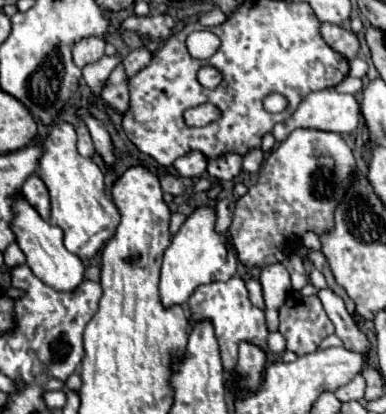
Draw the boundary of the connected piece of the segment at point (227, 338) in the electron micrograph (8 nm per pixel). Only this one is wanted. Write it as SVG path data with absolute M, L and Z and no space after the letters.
M232 277L228 281L216 281L208 285L200 285L194 295L188 299L188 311L190 311L190 329L196 321L210 321L214 325L214 335L220 345L222 353L222 365L224 371L234 373L238 363L238 345L242 341L252 343L264 351L268 351L268 329L264 323L264 311L254 307L248 299L248 289L240 277Z

